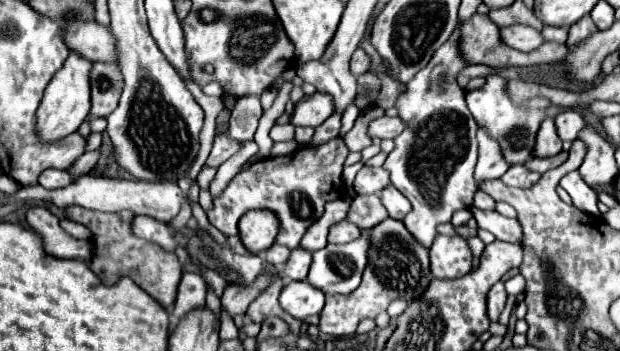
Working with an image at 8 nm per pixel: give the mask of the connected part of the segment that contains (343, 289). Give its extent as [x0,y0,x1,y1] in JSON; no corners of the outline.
[307,232,369,294]

